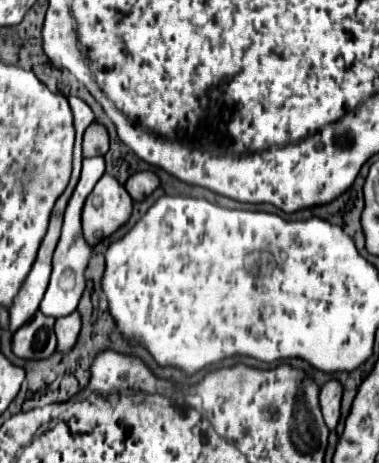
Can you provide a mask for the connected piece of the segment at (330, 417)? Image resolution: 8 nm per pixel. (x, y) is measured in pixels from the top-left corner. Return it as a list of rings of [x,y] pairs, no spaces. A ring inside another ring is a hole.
[[[328,380],[320,390],[320,408],[330,430],[336,428],[340,418],[340,398],[342,398],[342,384],[338,380]]]

